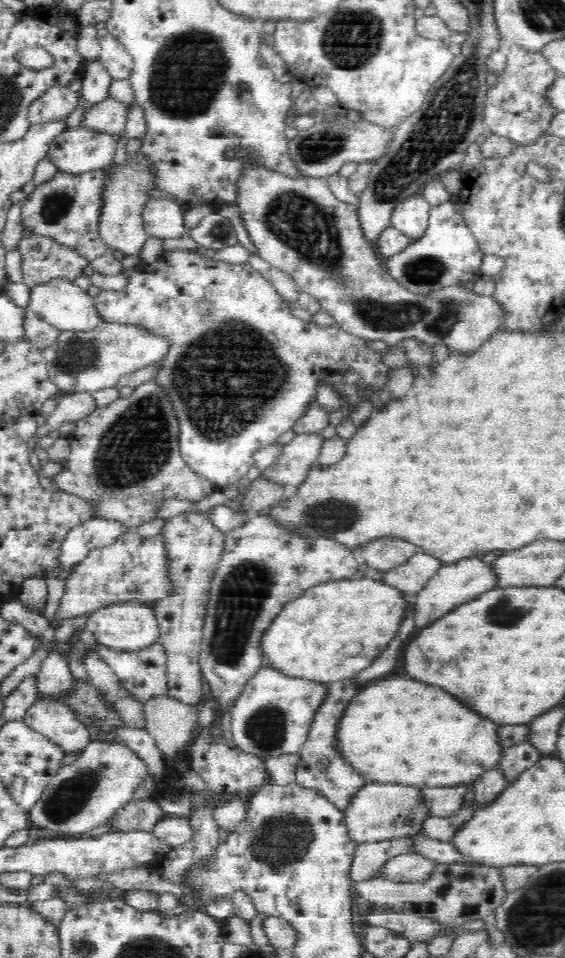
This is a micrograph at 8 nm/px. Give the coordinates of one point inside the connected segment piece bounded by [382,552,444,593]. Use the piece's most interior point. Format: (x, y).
(411, 576)

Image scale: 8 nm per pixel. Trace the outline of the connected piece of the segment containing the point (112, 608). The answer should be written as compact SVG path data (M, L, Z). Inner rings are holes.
M133 601L106 605L86 613L84 630L87 630L95 638L97 644L122 651L137 651L159 638L159 628L154 610L147 605L140 605Z

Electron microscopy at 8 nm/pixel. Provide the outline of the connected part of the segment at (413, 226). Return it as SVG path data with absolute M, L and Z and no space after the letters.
M411 195L396 203L391 214L391 226L410 242L419 240L428 228L430 207L424 197Z

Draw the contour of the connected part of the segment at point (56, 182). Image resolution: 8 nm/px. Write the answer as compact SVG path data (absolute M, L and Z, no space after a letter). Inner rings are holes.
M111 165L81 173L56 171L50 180L35 185L34 191L26 198L26 202L15 212L20 215L22 228L35 236L46 237L62 247L77 252L88 262L110 252L99 234L104 188L110 174L112 174Z

